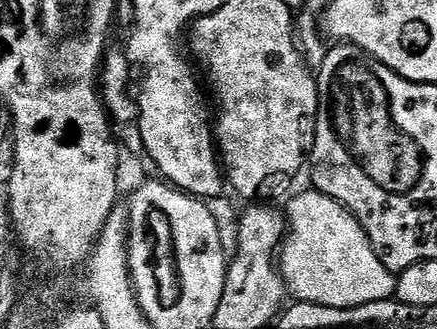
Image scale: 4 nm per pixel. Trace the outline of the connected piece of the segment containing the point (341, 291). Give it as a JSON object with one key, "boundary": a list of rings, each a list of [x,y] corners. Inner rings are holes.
{"boundary":[[[308,188],[305,194],[300,194],[286,209],[286,237],[283,239],[282,245],[278,251],[278,269],[283,285],[286,287],[289,295],[293,294],[296,302],[313,302],[319,306],[329,306],[330,308],[342,308],[349,310],[355,306],[365,306],[371,302],[386,302],[395,295],[397,275],[394,275],[385,268],[382,260],[378,260],[378,256],[374,252],[374,248],[370,244],[370,240],[366,236],[364,229],[360,227],[360,221],[340,202],[335,202],[330,196],[321,194],[315,188]]]}

